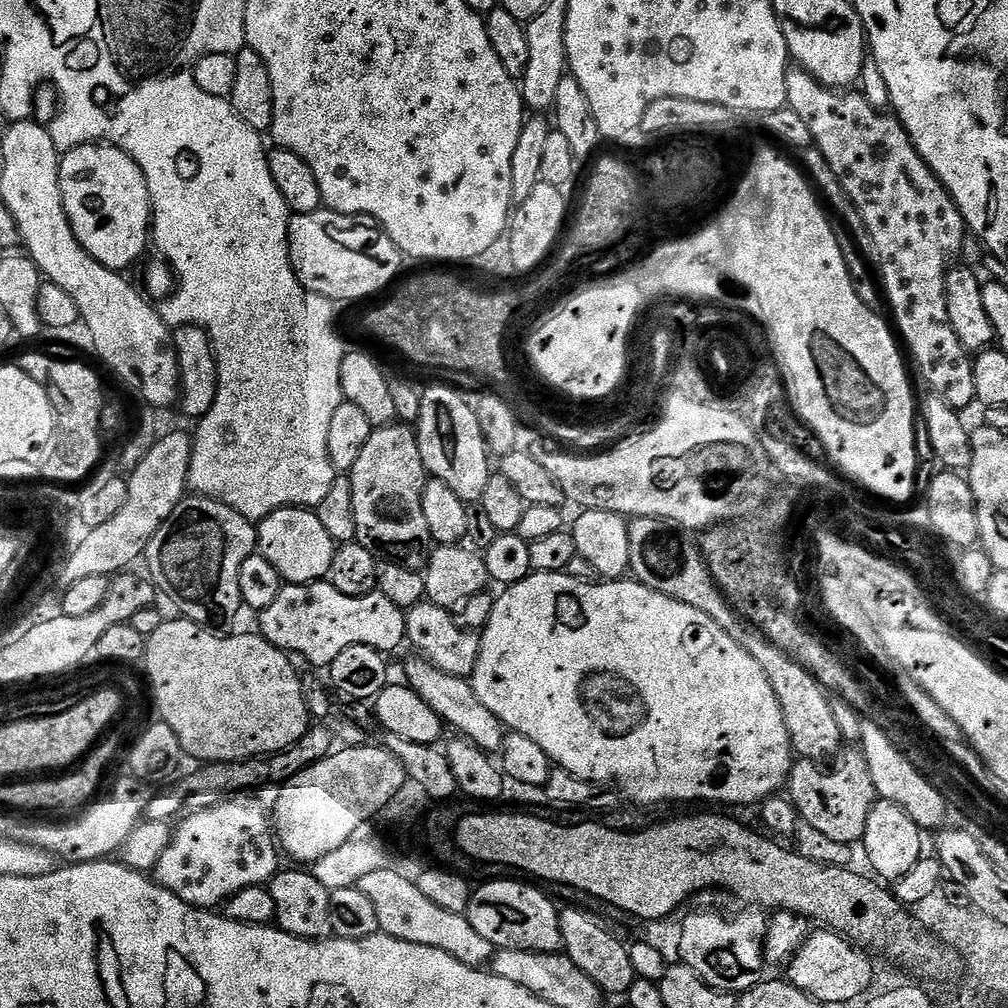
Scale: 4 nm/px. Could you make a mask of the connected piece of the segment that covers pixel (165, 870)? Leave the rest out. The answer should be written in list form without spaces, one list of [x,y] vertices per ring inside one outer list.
[[[230,798],[217,807],[187,815],[180,822],[182,824],[175,827],[170,846],[166,846],[166,854],[162,854],[158,860],[154,870],[156,883],[190,906],[216,910],[242,890],[259,888],[271,882],[276,873],[281,871],[282,852],[274,835],[269,809],[264,809],[252,799],[256,798]]]

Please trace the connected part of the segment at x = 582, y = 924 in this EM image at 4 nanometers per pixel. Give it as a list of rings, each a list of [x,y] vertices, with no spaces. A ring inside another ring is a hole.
[[[568,908],[560,912],[560,929],[563,951],[574,962],[574,966],[582,970],[582,974],[586,974],[586,978],[594,978],[601,992],[609,997],[623,997],[630,990],[638,977],[634,962],[630,962],[627,943],[623,944],[614,933],[607,932],[594,917],[587,916],[580,908]]]

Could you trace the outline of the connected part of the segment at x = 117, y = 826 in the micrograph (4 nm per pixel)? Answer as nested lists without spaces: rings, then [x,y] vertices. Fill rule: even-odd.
[[[135,778],[127,779],[118,781],[109,796],[101,795],[95,802],[89,803],[77,815],[81,815],[77,820],[69,824],[48,824],[38,829],[30,836],[31,843],[53,857],[61,856],[65,865],[89,864],[91,860],[115,857],[133,830],[145,819],[150,799],[149,789],[145,785]]]

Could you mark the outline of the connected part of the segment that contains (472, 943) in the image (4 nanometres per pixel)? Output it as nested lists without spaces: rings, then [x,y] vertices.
[[[392,866],[374,870],[374,874],[366,874],[366,878],[362,878],[358,886],[362,894],[370,898],[375,912],[378,913],[378,926],[383,935],[442,950],[442,954],[450,954],[450,958],[471,968],[483,969],[491,965],[494,955],[492,943],[487,938],[482,938],[482,934],[478,934],[474,926],[470,926],[467,915],[442,910],[442,906],[430,902],[430,898],[425,898],[414,882],[406,882],[395,874]]]

